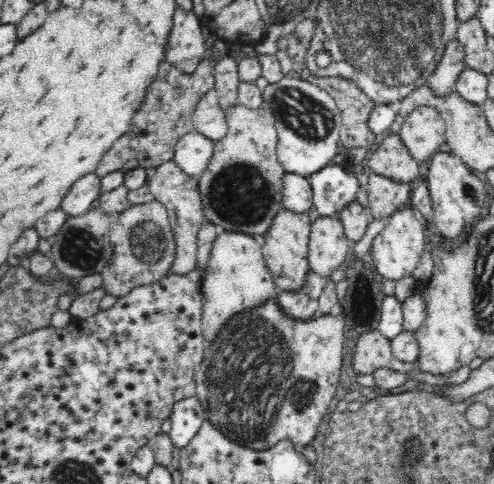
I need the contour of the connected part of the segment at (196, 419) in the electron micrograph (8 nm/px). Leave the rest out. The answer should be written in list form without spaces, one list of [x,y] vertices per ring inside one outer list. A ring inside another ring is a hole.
[[[184,397],[174,404],[170,420],[170,439],[175,447],[184,448],[196,436],[206,420],[198,397]]]

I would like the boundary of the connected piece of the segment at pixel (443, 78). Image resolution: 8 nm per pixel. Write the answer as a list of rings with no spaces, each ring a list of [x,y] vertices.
[[[457,38],[450,40],[438,67],[427,81],[428,87],[432,89],[434,95],[443,98],[456,92],[458,78],[467,68],[464,57],[464,47],[459,43],[459,40]]]

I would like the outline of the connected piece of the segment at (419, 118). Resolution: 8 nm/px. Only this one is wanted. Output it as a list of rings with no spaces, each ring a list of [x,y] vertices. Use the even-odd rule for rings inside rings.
[[[420,106],[412,110],[402,124],[400,139],[409,153],[419,162],[430,160],[446,143],[446,124],[438,109]]]

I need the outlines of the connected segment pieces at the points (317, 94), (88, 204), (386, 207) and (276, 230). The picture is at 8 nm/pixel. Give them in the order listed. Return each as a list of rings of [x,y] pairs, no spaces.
[[[285,77],[278,83],[268,84],[261,94],[260,109],[277,131],[276,152],[286,173],[308,177],[340,159],[341,112],[328,92],[301,79]]]
[[[88,173],[74,182],[74,188],[66,194],[60,208],[70,217],[80,216],[92,208],[92,202],[98,199],[102,188],[100,177],[96,173]]]
[[[362,172],[367,181],[368,208],[372,219],[386,221],[388,217],[410,203],[411,185],[385,176]]]
[[[285,208],[274,216],[268,232],[264,235],[265,243],[262,245],[262,254],[265,263],[274,277],[275,286],[284,292],[300,290],[306,282],[306,274],[311,270],[307,257],[311,224],[308,213],[294,212]]]

